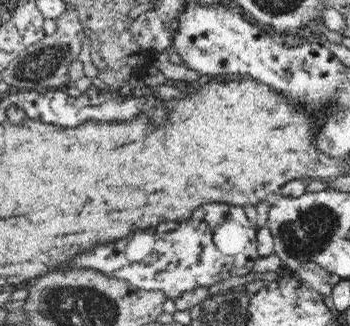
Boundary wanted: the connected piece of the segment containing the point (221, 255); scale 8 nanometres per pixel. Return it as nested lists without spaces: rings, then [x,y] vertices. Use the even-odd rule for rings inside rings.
[[[208,203],[197,208],[191,219],[181,223],[165,222],[151,229],[135,231],[121,241],[99,245],[81,253],[61,269],[96,269],[105,276],[128,281],[137,289],[162,291],[175,301],[185,291],[208,288],[228,277],[250,273],[260,257],[257,231],[241,206]]]

